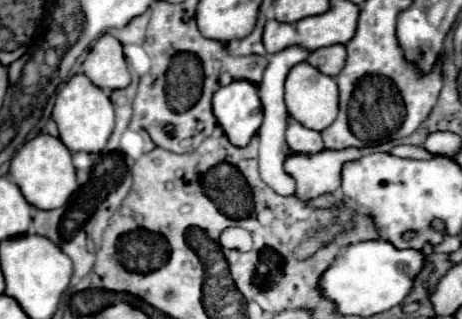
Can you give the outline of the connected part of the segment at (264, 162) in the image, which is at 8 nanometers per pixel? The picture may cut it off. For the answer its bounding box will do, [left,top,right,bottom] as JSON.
[258,46,310,196]

